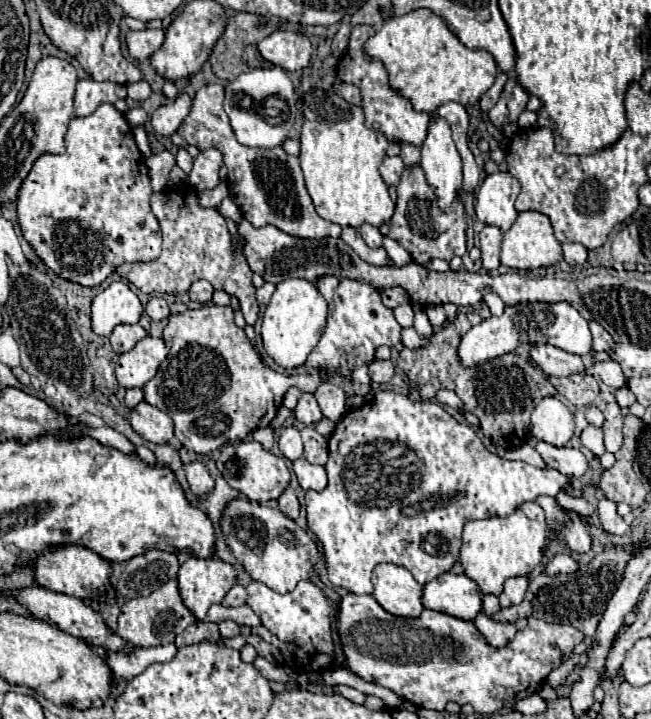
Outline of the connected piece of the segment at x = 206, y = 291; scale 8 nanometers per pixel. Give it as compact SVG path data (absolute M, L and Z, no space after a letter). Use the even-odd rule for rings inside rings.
M197 280L191 290L189 290L189 296L191 300L195 302L201 302L201 304L209 304L211 302L211 296L213 296L213 286L205 280Z

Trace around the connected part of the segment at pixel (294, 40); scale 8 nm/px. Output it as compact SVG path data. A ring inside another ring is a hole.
M277 30L257 44L261 56L283 70L303 70L311 60L311 42L295 30Z

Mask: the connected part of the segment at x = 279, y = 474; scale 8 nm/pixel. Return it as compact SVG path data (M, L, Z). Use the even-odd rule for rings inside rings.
M253 440L225 444L219 452L217 468L233 488L237 488L249 500L257 500L257 502L267 502L267 500L279 498L281 492L289 486L289 478L291 478L289 468L285 464L285 458L263 450L263 446L259 442L253 442Z

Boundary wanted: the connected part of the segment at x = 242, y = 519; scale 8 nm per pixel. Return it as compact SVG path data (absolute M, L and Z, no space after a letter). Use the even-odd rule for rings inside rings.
M235 498L227 502L219 526L225 536L225 544L243 564L245 572L251 574L253 580L267 584L271 590L285 594L293 590L301 578L313 578L313 566L319 558L317 544L305 530L301 530L291 518L285 518L279 510Z

